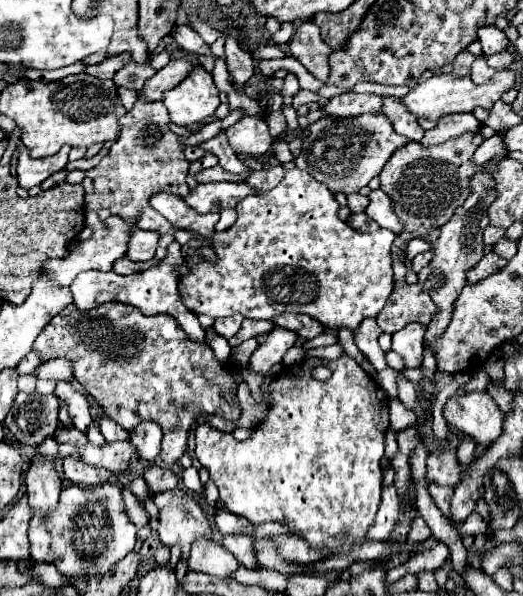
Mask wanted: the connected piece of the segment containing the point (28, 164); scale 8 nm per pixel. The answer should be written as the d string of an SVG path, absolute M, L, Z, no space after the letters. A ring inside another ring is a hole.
M61 147L61 151L53 157L43 157L43 159L33 159L27 149L19 153L19 163L17 163L17 179L23 189L31 189L33 185L43 183L47 177L53 173L61 171L67 165L67 155L69 147Z

